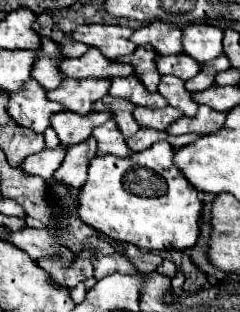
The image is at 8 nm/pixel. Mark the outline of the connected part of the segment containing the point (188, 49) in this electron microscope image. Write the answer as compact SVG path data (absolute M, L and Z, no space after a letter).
M189 24L185 28L181 28L181 32L185 34L183 40L183 54L187 54L189 58L197 60L197 62L209 62L217 56L221 56L223 46L223 30L217 26L209 26L209 24Z

